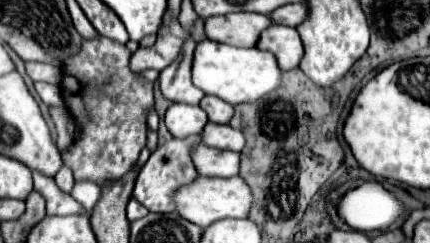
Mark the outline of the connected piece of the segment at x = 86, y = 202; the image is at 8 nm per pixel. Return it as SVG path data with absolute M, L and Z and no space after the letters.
M75 182L73 190L71 190L71 196L77 202L81 202L87 210L91 210L95 206L95 202L99 202L99 194L101 194L101 188L91 182Z

